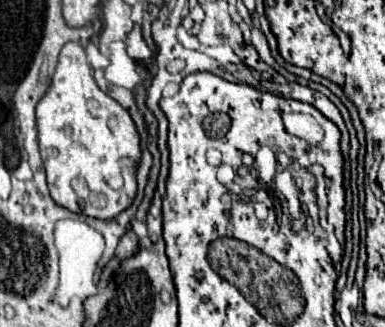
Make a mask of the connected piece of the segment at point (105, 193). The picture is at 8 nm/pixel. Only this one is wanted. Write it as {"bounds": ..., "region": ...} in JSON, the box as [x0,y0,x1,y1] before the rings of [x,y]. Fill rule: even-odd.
{"bounds":[36,41,140,219],"region":[[[70,41],[62,47],[50,89],[36,107],[36,121],[48,189],[58,205],[82,215],[112,219],[132,203],[140,137],[128,111],[96,85],[80,43]]]}

